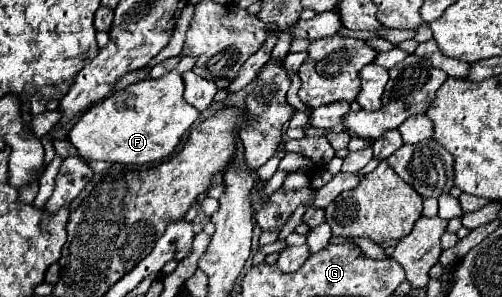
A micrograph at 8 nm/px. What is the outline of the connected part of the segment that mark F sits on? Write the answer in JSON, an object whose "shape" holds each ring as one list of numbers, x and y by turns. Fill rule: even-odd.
{"shape":[[173,70,159,80,145,78,131,84,87,110,71,130,71,144,85,160,119,164,153,164,165,160,181,142,181,136,199,118,199,112,183,98,183,80]]}

